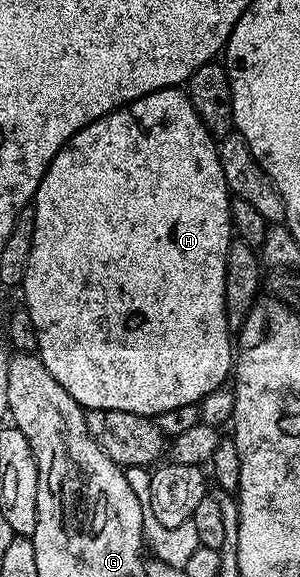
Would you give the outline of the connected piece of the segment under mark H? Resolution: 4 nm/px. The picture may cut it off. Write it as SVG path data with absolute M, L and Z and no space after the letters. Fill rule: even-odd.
M183 89L155 90L79 130L46 168L36 189L34 205L34 244L22 283L22 302L37 332L38 357L78 405L85 411L117 410L155 416L170 408L197 405L203 395L225 385L224 377L234 370L234 338L226 320L224 279L226 252L234 241L232 198L222 172L217 139L204 127Z

